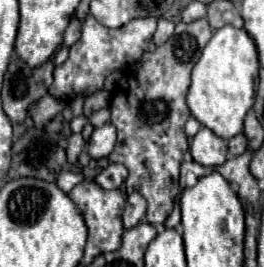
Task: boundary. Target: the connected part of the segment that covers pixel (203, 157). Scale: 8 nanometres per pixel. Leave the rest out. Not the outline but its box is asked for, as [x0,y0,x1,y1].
[191,128,227,166]

